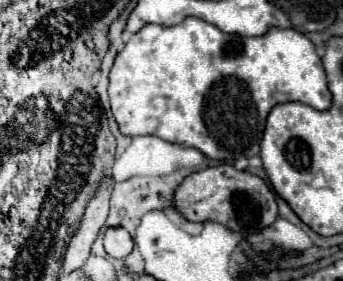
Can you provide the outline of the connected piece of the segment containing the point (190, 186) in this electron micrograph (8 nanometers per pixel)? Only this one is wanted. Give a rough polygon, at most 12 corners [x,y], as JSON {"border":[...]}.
{"border":[[227,163],[191,173],[175,193],[189,221],[241,237],[277,219],[261,177]]}

